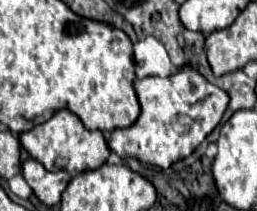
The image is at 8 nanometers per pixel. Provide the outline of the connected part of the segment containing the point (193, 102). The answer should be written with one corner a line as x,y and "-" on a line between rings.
184,65
170,77
144,77
134,83
140,101
140,117
128,129
114,129
108,145
120,157
134,157
138,161
168,169
172,163
186,159
192,151
214,131
224,111
228,109
230,95
206,81
196,69

